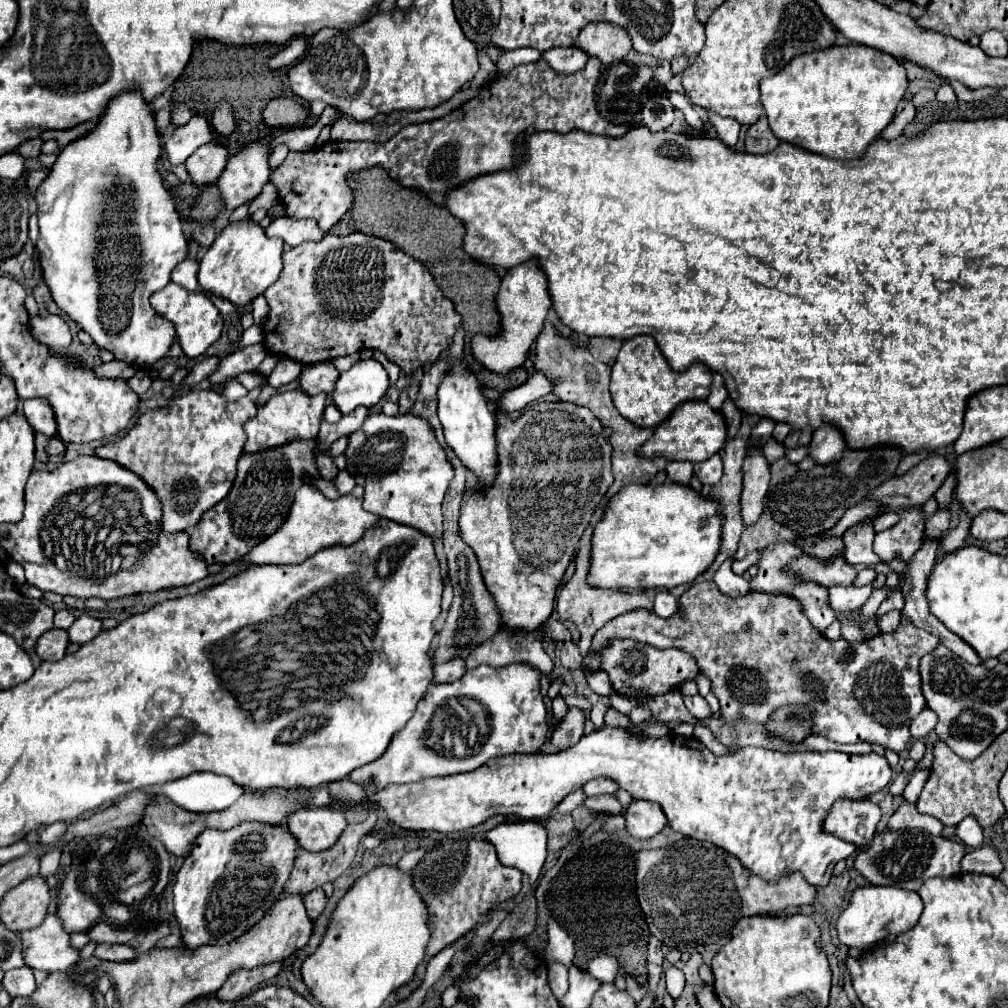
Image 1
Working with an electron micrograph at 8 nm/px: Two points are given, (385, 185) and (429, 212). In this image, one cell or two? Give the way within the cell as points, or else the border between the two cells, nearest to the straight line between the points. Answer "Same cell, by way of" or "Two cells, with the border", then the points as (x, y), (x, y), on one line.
Same cell, by way of (403, 211)

